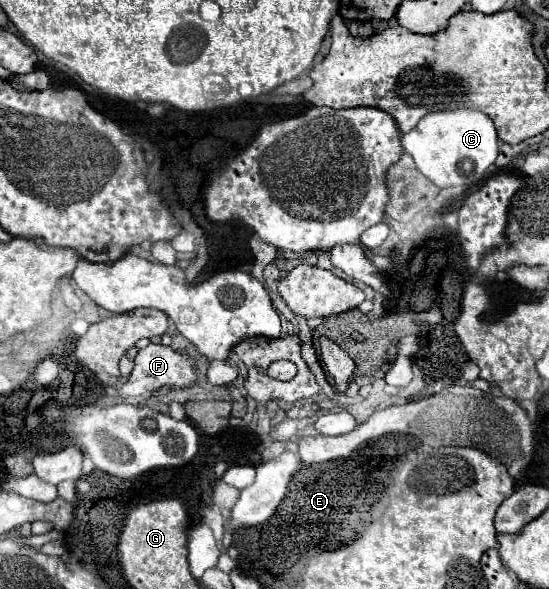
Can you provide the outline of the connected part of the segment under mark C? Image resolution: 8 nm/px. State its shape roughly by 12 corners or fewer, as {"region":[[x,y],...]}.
{"region":[[477,110],[431,112],[403,148],[439,188],[475,184],[499,154]]}

